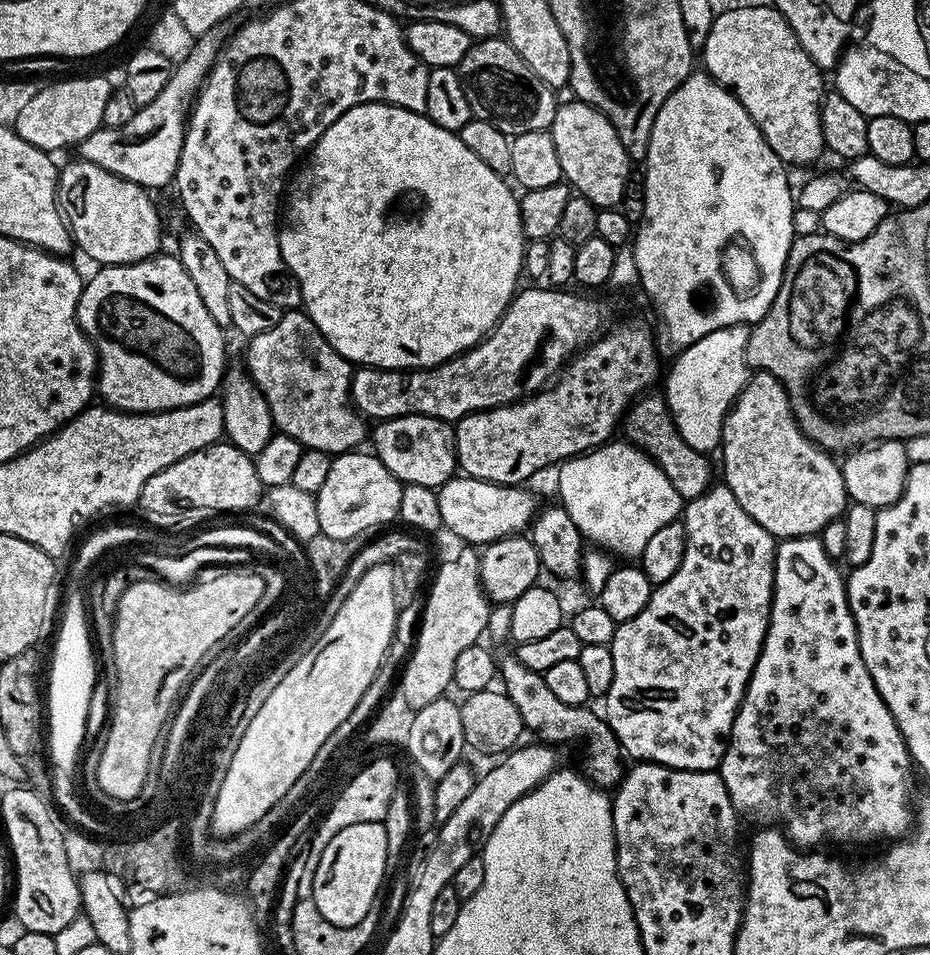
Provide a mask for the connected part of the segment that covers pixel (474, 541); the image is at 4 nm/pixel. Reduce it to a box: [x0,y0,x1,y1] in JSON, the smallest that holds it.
[438,475,538,546]

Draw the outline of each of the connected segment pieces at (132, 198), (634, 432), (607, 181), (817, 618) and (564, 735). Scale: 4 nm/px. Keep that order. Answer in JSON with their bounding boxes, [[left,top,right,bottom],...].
[[58,158,160,265],[622,394,714,502],[550,103,630,209],[718,536,914,850],[498,654,626,790]]

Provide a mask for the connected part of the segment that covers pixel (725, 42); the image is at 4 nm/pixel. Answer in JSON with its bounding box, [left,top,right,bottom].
[702,6,826,165]

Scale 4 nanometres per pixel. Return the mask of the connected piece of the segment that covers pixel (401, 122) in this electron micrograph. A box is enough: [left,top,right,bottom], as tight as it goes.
[278,104,526,370]

